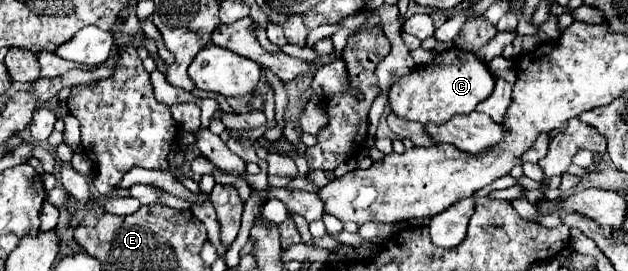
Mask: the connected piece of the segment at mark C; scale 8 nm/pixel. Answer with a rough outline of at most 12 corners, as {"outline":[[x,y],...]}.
{"outline":[[471,52],[443,54],[399,78],[401,120],[443,124],[495,88]]}

